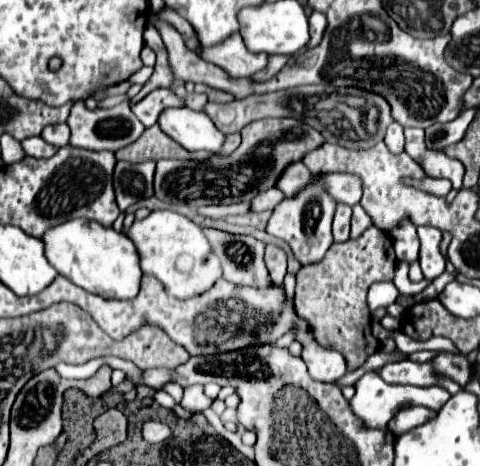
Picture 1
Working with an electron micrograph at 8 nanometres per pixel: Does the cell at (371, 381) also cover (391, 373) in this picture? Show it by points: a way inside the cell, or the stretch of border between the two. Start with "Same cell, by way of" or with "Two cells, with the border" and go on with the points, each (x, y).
Two cells, with the border (380, 370), (381, 377), (387, 383), (407, 384), (417, 387), (430, 387), (433, 385), (440, 385), (441, 387), (444, 387), (452, 396)

